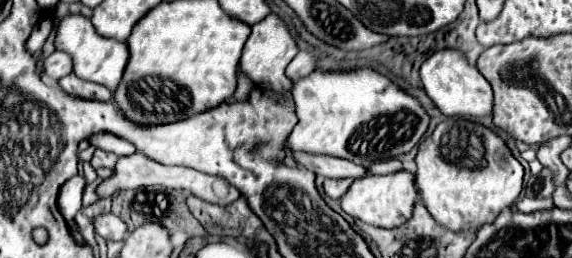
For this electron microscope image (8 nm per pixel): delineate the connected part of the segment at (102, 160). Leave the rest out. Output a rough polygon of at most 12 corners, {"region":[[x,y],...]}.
{"region":[[95,149],[91,165],[95,169],[109,167],[117,163],[115,153]]}

